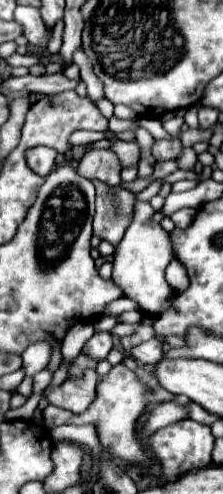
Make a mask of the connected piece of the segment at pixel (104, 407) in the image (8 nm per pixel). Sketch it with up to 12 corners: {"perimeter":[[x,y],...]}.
{"perimeter":[[124,364],[106,374],[94,404],[74,414],[48,404],[44,426],[96,424],[116,458],[146,464],[136,420],[146,384]]}

